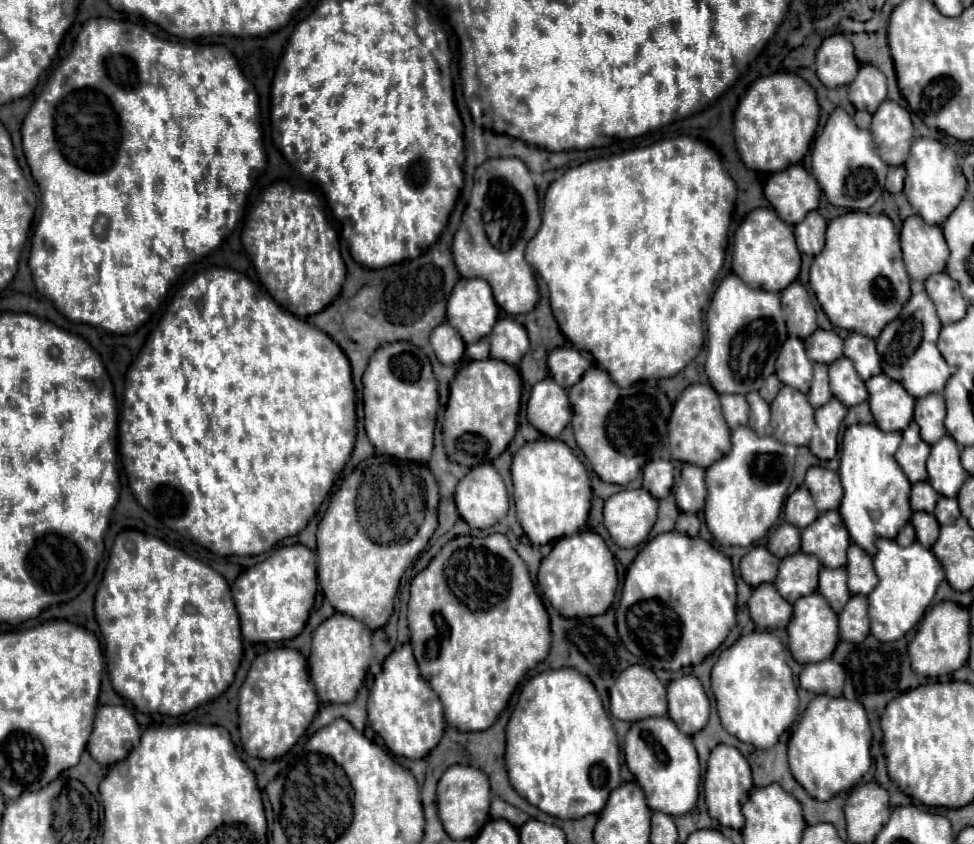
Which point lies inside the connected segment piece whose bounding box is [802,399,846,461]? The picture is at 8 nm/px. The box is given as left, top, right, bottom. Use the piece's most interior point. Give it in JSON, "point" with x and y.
{"point":[823,442]}

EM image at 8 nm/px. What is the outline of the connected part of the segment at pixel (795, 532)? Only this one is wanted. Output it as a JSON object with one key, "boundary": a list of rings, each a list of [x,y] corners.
{"boundary":[[[790,523],[778,525],[776,531],[770,535],[768,551],[772,555],[776,555],[778,559],[784,559],[786,555],[798,553],[800,551],[800,529]]]}

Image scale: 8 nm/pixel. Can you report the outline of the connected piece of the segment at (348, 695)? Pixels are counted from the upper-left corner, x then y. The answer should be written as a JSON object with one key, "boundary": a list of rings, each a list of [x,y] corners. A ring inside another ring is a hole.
{"boundary":[[[334,613],[312,635],[312,653],[308,657],[311,680],[324,703],[352,703],[366,677],[372,659],[372,631],[350,615]]]}

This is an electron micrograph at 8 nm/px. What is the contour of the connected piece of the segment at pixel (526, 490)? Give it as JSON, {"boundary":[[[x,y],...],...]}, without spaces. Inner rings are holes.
{"boundary":[[[538,439],[526,443],[512,461],[516,515],[534,545],[546,545],[566,535],[574,535],[588,519],[592,487],[586,467],[564,441]]]}

